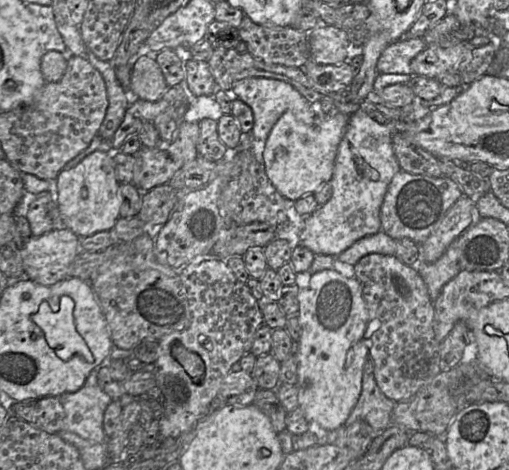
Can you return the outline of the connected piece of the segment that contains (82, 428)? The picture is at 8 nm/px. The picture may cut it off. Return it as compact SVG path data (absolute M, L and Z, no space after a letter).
M98 368L93 369L78 391L63 393L59 399L65 411L63 429L101 443L108 439L103 420L105 410L113 400L100 387L97 372Z

